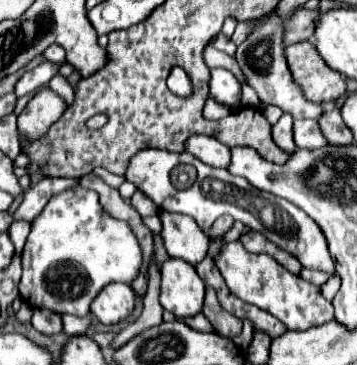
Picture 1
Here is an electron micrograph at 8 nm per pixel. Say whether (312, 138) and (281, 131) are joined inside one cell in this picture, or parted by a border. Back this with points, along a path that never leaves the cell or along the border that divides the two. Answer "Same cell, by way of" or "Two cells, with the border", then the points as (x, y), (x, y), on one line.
Two cells, with the border (295, 119), (293, 125), (293, 139), (296, 143), (297, 149)

